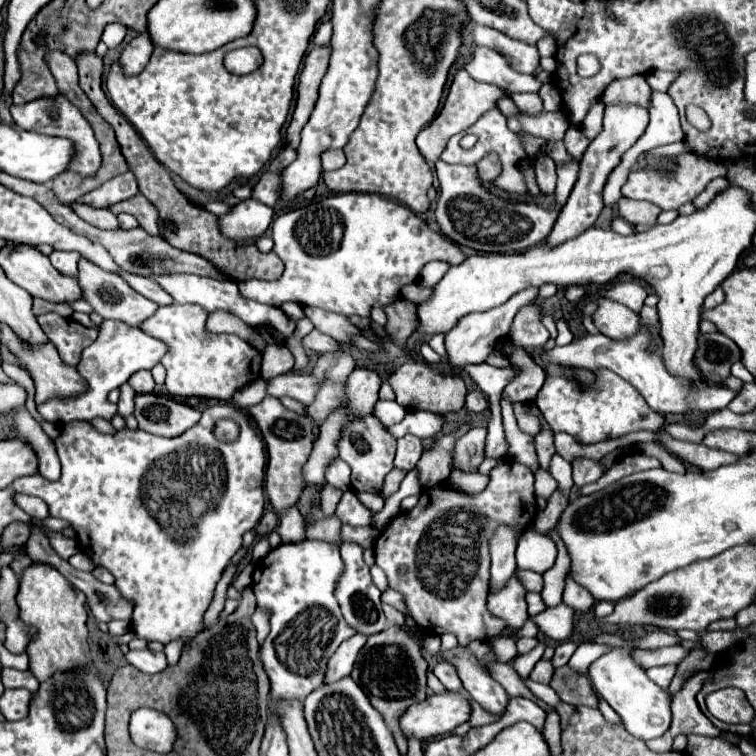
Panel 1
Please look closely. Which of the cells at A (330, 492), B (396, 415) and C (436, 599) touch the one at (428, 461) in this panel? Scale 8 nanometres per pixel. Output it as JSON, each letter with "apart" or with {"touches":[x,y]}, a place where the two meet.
{"A":"apart","B":"apart","C":{"touches":[433,486]}}

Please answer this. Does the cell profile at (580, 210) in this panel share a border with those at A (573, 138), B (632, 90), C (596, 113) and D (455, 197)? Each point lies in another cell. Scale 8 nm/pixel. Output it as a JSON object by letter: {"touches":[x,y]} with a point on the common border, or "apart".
{"A":{"touches":[584,151]},"B":{"touches":[628,103]},"C":{"touches":[602,125]},"D":{"touches":[564,203]}}

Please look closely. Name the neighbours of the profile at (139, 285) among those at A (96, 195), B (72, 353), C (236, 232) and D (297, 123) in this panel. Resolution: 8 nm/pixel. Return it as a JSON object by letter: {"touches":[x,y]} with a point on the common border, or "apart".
{"A":"apart","B":"apart","C":"apart","D":"apart"}

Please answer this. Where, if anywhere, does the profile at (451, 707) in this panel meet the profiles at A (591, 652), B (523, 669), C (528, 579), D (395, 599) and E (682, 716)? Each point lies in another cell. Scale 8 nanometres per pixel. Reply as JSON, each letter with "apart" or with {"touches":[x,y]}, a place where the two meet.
{"A":"apart","B":"apart","C":"apart","D":"apart","E":"apart"}

